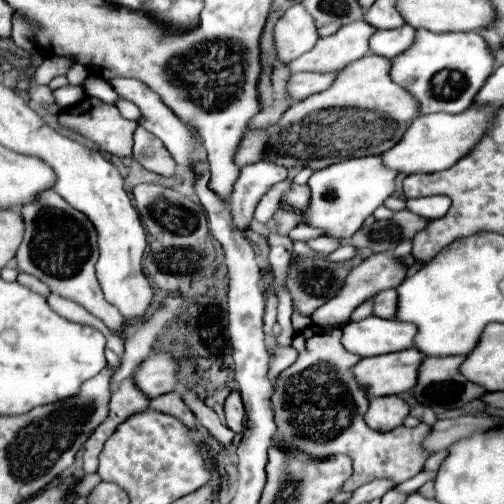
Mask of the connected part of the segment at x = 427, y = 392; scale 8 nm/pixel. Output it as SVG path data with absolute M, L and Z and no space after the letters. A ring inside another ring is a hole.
M441 356L441 358L425 358L425 360L421 362L421 366L419 366L417 384L415 384L415 386L413 386L413 390L411 390L413 398L415 398L417 402L425 404L425 406L431 406L431 408L461 408L461 406L465 406L467 402L471 402L471 400L475 400L475 398L483 396L483 394L485 394L485 390L483 390L483 388L477 388L475 384L469 384L469 382L467 382L467 380L461 376L461 372L459 372L461 360L463 360L463 356Z

